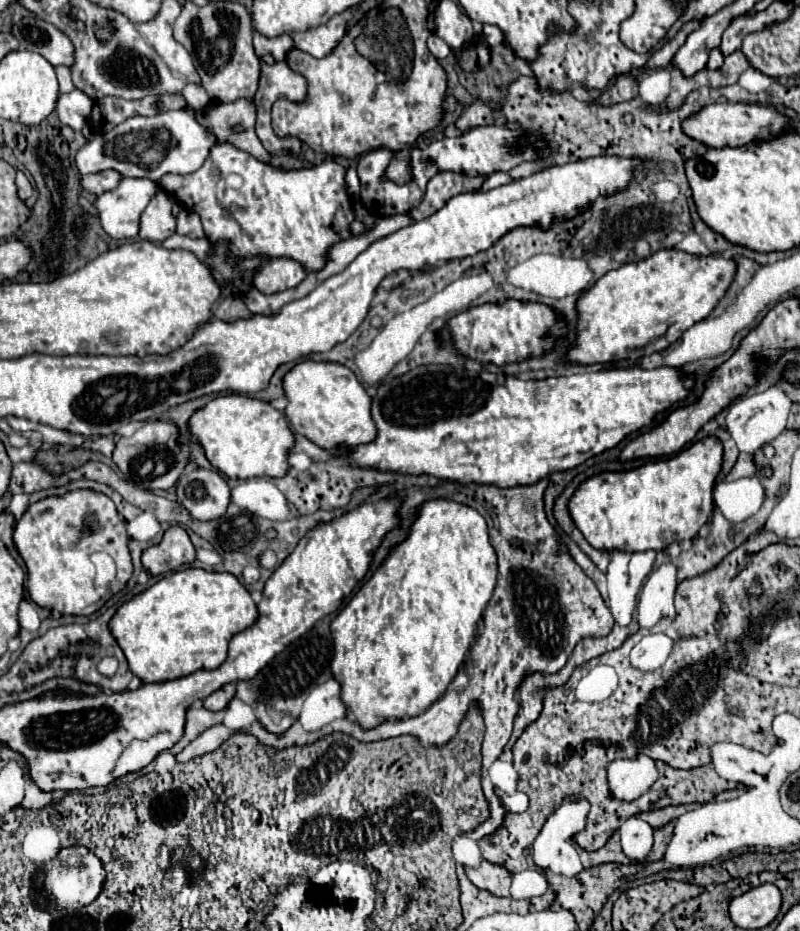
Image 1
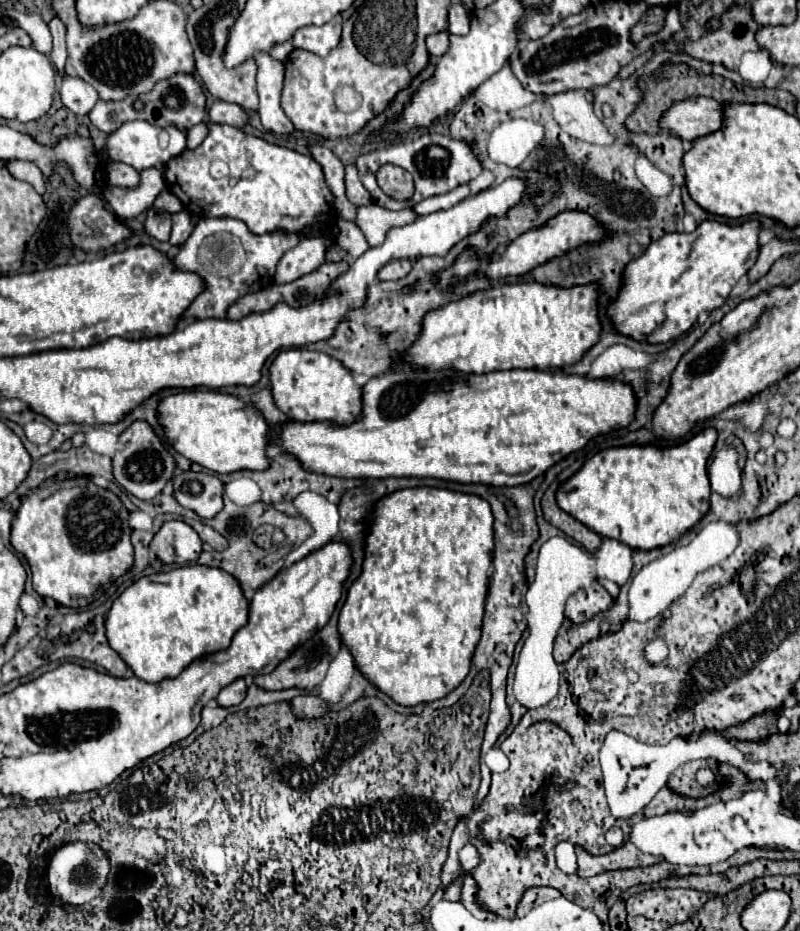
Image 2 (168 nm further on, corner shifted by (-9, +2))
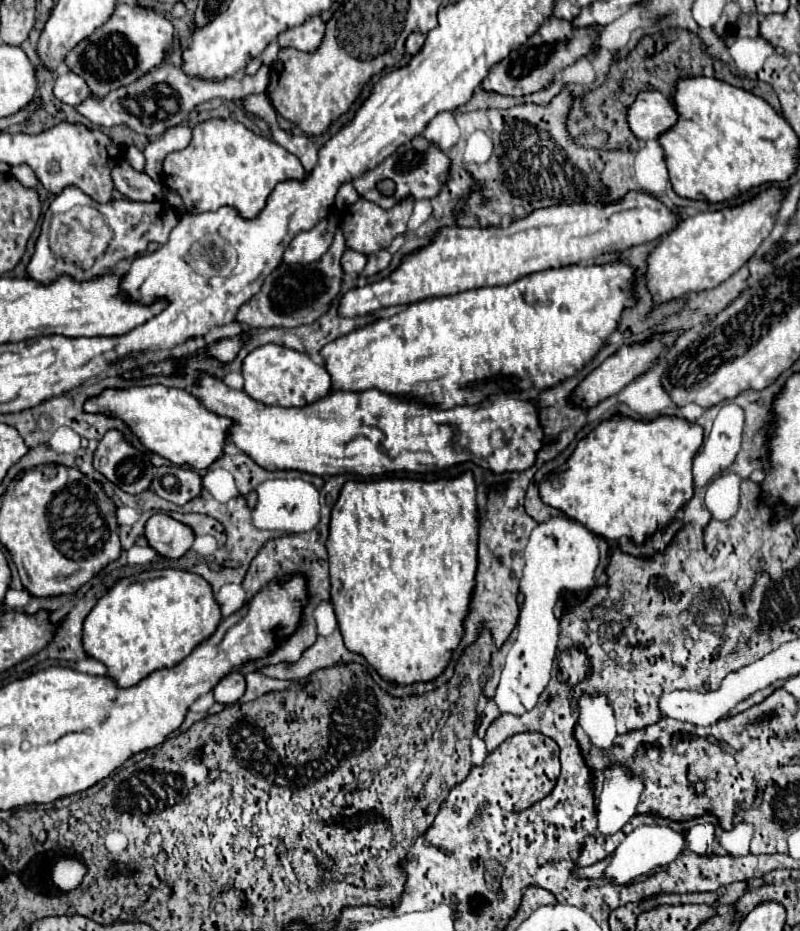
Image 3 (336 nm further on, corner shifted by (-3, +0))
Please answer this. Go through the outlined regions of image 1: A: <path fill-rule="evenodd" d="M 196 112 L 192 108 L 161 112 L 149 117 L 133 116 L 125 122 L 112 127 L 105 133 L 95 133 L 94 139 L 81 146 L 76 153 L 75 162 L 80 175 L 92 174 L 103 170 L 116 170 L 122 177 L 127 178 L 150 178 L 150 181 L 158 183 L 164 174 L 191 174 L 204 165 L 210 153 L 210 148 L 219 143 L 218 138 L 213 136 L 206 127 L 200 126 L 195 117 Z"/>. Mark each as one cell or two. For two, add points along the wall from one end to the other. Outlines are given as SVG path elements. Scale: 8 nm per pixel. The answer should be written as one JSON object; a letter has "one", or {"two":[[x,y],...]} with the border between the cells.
{"A":"one"}

